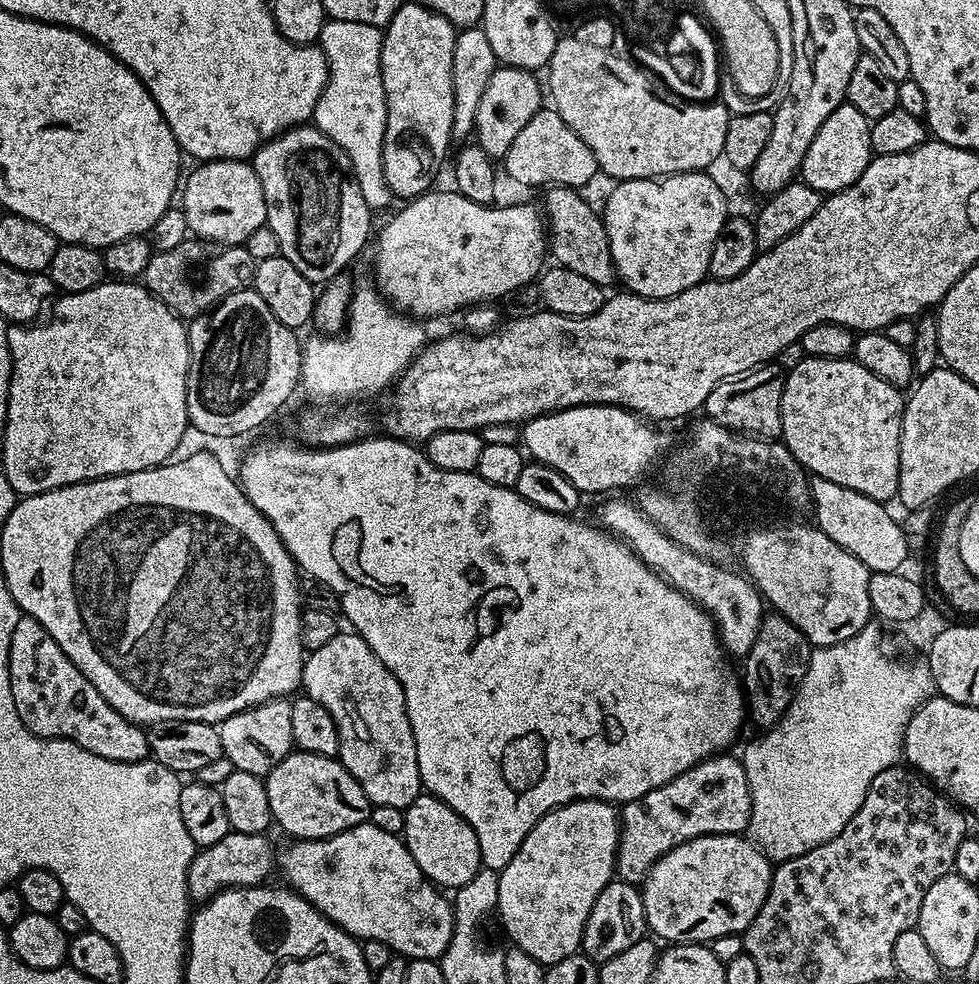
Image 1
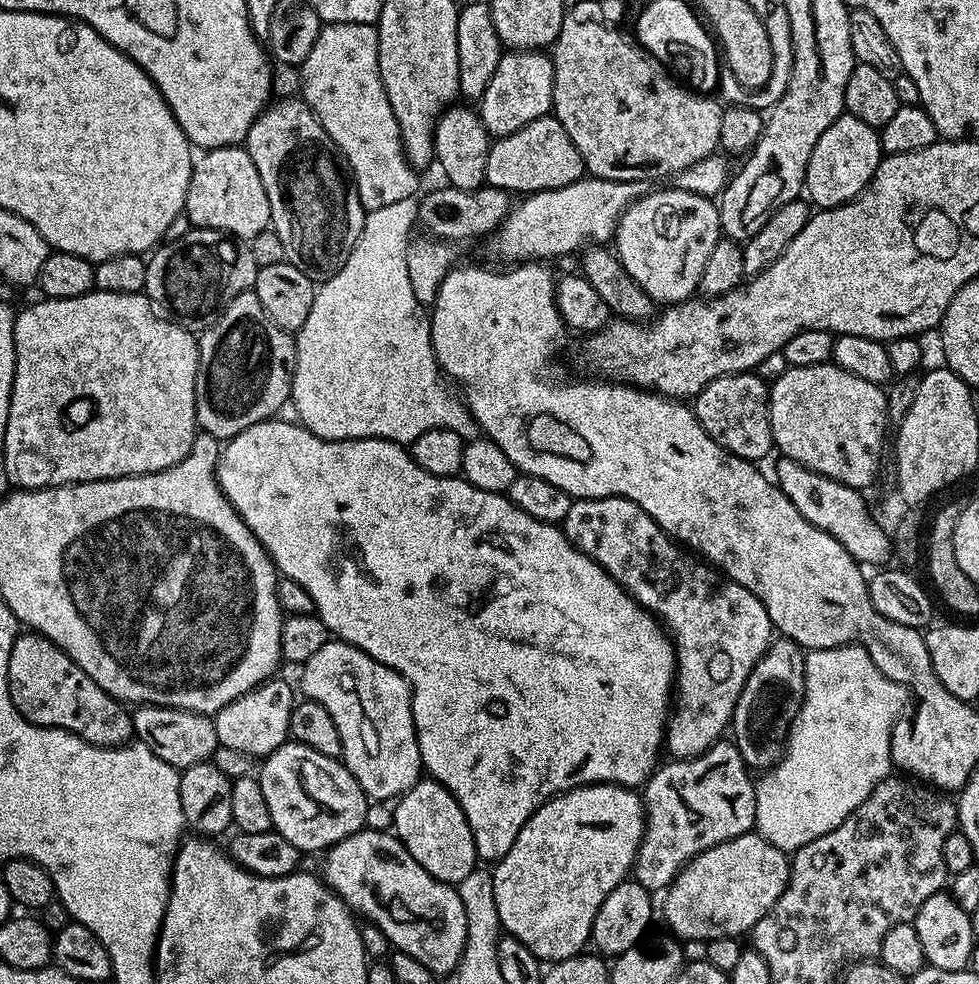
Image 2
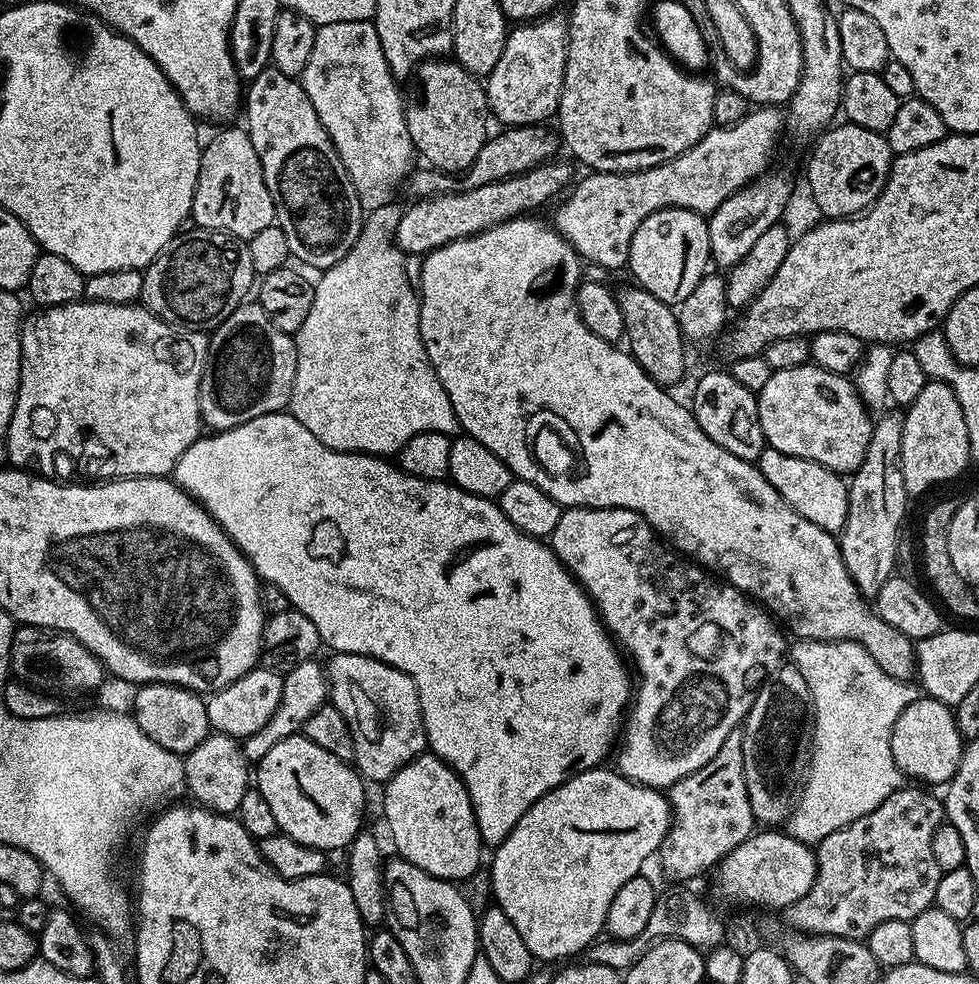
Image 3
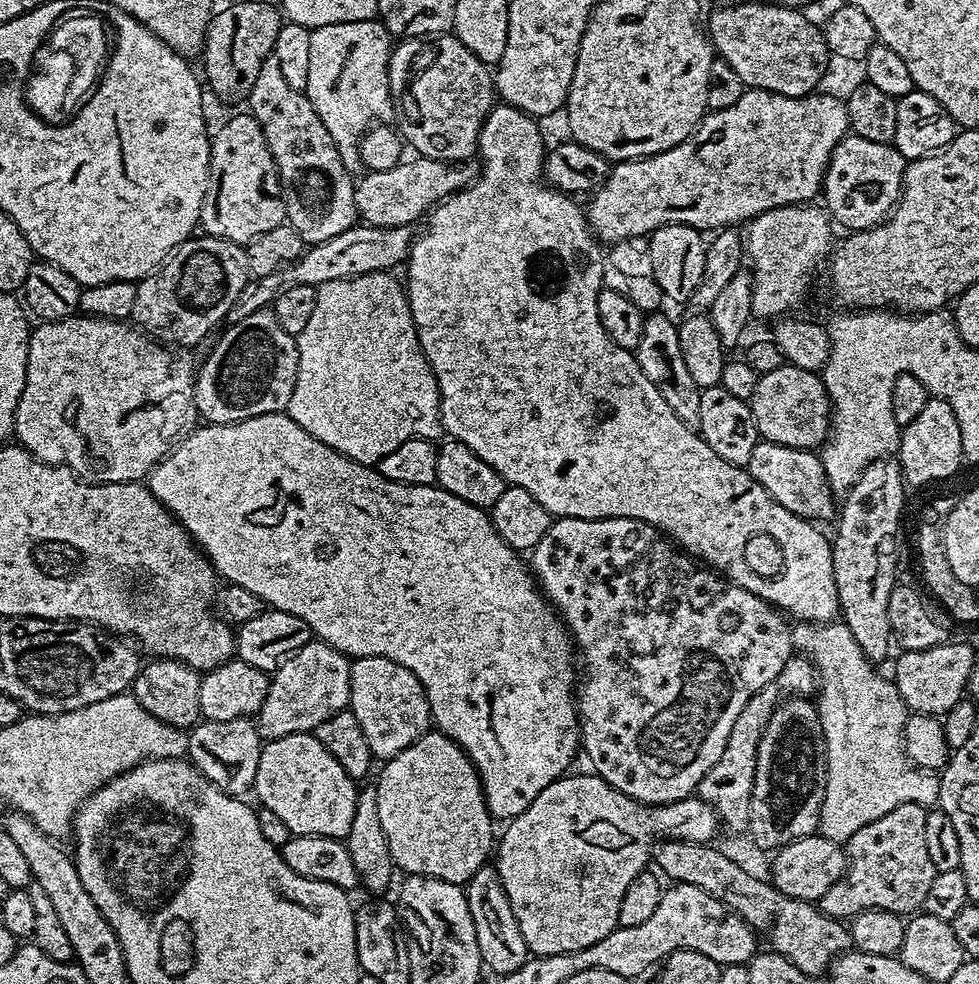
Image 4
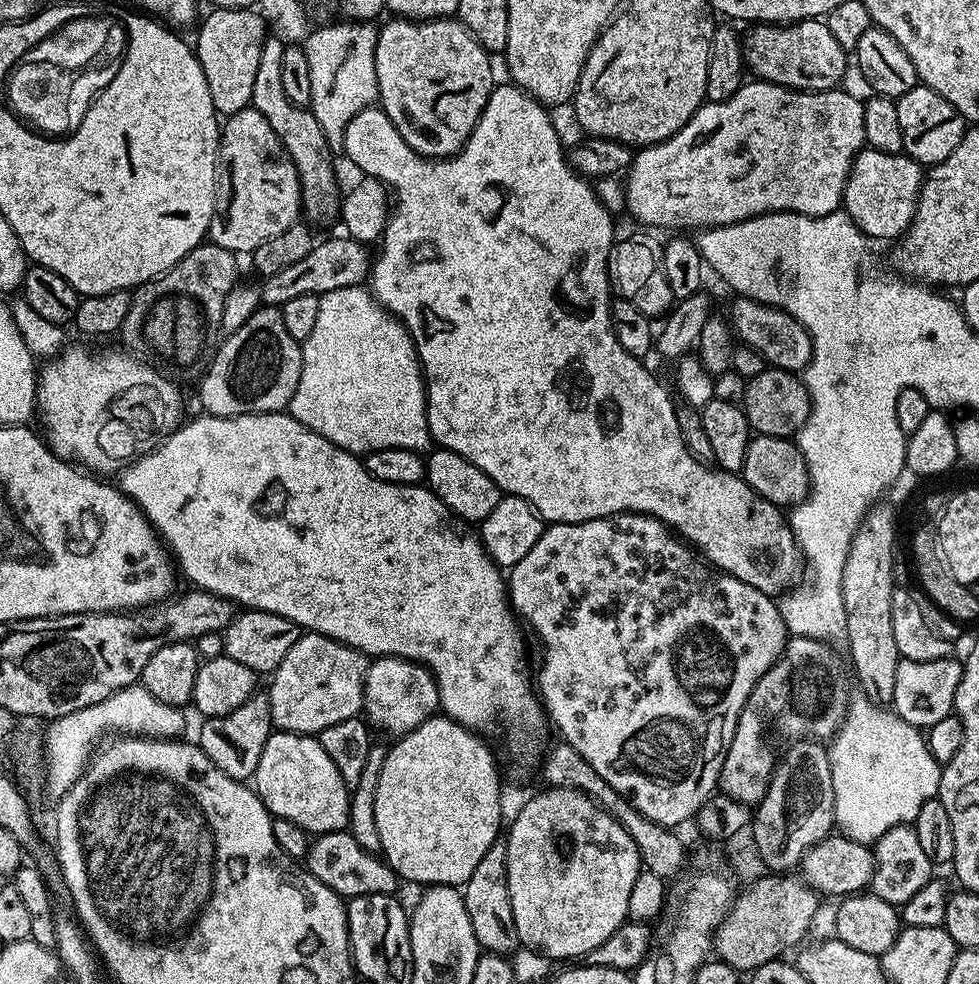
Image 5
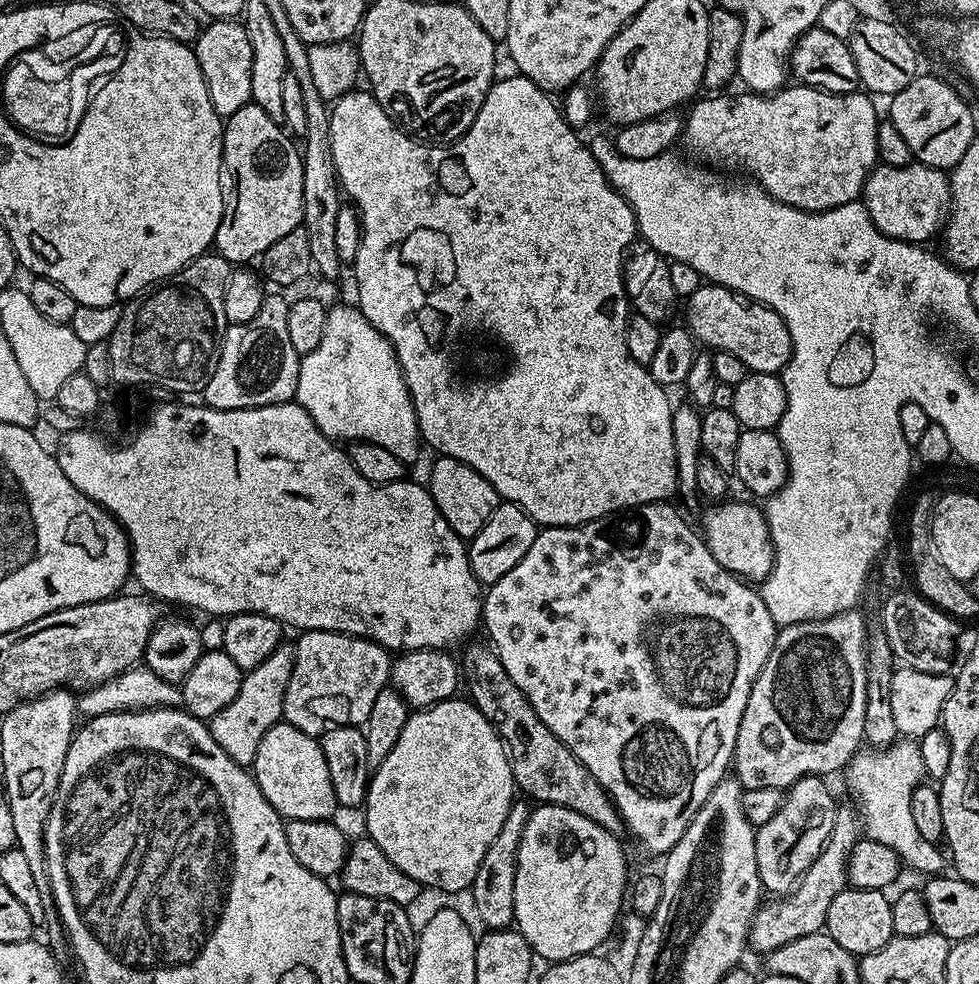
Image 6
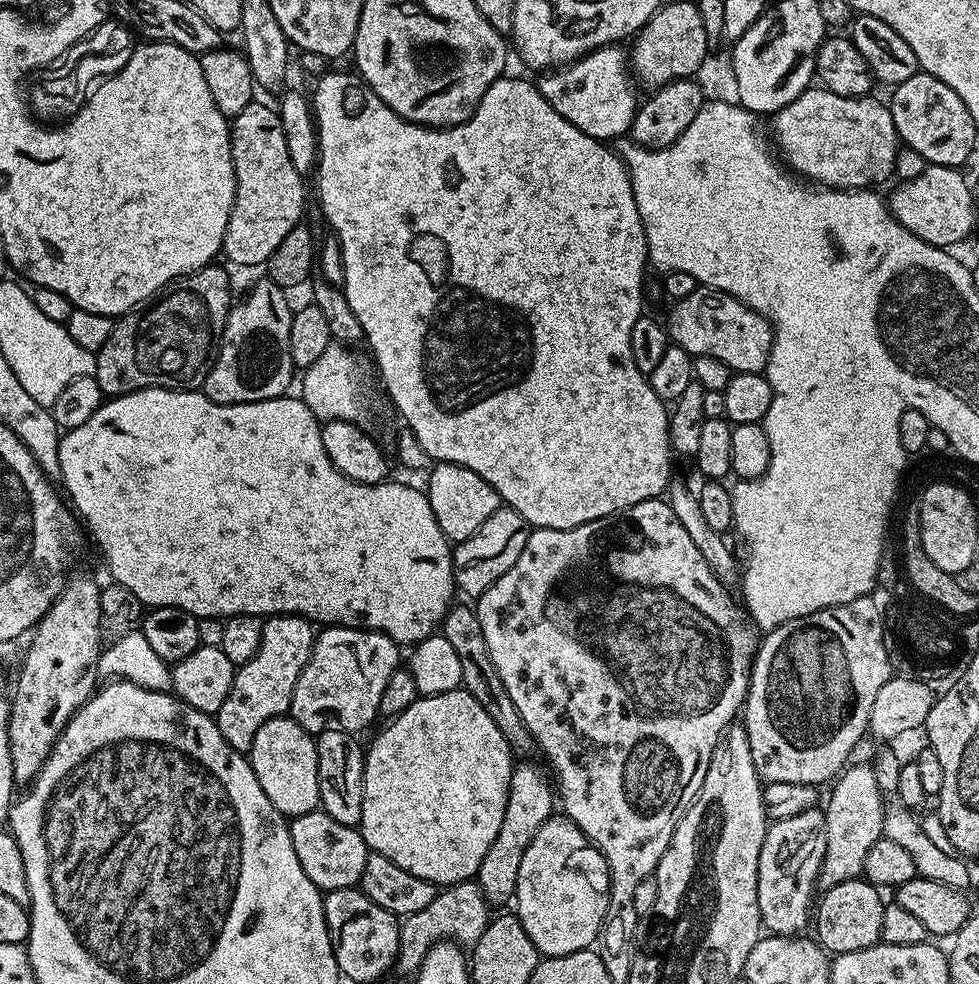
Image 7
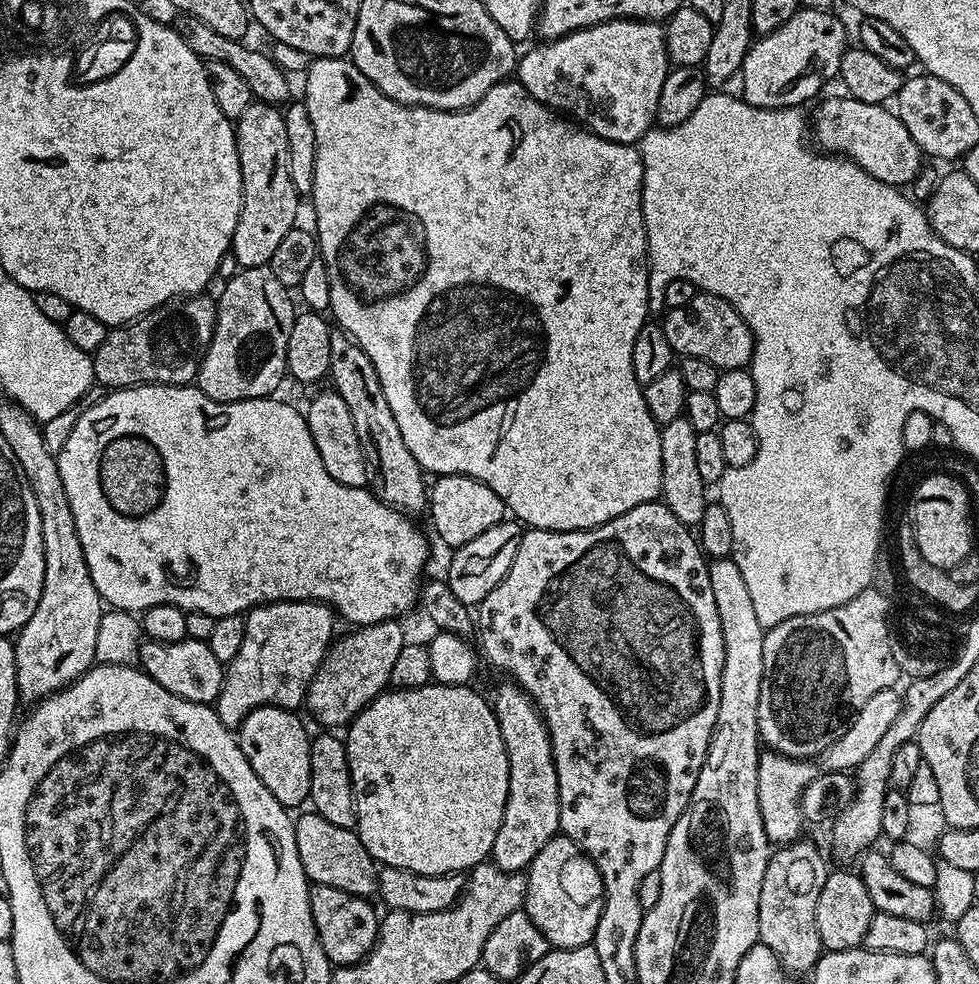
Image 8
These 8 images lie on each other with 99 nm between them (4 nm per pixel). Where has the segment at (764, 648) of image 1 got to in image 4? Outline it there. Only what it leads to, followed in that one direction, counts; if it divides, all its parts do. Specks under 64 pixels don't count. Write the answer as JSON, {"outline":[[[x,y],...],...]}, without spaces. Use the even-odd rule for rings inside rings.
{"outline":[[[803,696],[781,699],[758,742],[747,835],[752,835],[758,847],[771,850],[785,848],[798,838],[813,835],[820,827],[820,807],[827,781],[819,707]]]}

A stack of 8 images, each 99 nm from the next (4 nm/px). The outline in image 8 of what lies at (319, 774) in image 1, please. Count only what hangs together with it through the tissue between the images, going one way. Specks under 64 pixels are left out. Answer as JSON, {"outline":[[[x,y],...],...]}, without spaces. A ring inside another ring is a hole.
{"outline":[[[266,707],[254,710],[240,723],[238,739],[246,762],[258,774],[262,786],[274,794],[283,808],[296,810],[310,794],[310,732],[304,729],[295,711],[286,708]]]}

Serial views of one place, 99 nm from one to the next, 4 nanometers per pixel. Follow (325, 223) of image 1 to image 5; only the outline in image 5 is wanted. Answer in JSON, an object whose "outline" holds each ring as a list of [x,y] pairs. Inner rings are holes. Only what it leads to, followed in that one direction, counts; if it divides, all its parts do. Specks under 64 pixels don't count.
{"outline":[[[276,34],[269,35],[265,39],[264,45],[262,46],[262,59],[258,62],[258,74],[254,78],[254,94],[252,95],[251,107],[258,110],[258,114],[262,114],[262,118],[266,118],[266,122],[270,122],[270,130],[274,130],[274,134],[278,134],[278,138],[282,142],[282,146],[290,154],[290,158],[294,162],[294,166],[298,170],[298,178],[300,179],[300,203],[302,205],[302,212],[309,221],[317,220],[318,223],[324,224],[327,220],[336,220],[340,214],[340,202],[342,199],[342,188],[336,185],[336,168],[332,165],[332,159],[334,159],[334,153],[328,148],[326,134],[323,133],[322,128],[318,124],[318,119],[314,116],[312,111],[307,107],[290,102],[290,98],[286,98],[286,90],[282,90],[282,54],[284,53],[285,42]]]}

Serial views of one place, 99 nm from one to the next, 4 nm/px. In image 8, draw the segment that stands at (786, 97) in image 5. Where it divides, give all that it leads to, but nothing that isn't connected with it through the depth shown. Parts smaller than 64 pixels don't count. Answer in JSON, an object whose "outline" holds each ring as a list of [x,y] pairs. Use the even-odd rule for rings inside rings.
{"outline":[[[847,94],[839,95],[829,100],[821,99],[812,116],[810,112],[810,132],[820,136],[819,147],[825,153],[853,160],[859,168],[866,170],[866,174],[870,174],[870,178],[878,178],[878,182],[893,186],[911,185],[922,167],[922,153],[918,142],[910,138],[910,130],[902,126],[895,111],[883,104],[862,102]]]}

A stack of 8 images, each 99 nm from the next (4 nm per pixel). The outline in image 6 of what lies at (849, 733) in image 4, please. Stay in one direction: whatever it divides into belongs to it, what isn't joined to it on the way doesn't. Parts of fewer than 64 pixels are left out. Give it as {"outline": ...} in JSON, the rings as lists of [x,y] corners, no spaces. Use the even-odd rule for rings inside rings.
{"outline":[[[900,738],[889,748],[881,750],[869,747],[868,752],[864,751],[857,751],[846,769],[848,788],[852,791],[853,798],[857,800],[855,803],[858,805],[863,835],[874,842],[882,842],[882,846],[890,846],[890,850],[897,852],[901,861],[907,867],[909,864],[916,872],[928,872],[924,874],[943,873],[946,868],[945,853],[943,851],[940,853],[941,849],[937,845],[926,842],[926,838],[922,838],[922,834],[918,834],[918,829],[914,827],[914,818],[910,814],[910,794],[914,794],[914,790],[919,784],[925,783],[926,780],[919,743],[908,738]]]}

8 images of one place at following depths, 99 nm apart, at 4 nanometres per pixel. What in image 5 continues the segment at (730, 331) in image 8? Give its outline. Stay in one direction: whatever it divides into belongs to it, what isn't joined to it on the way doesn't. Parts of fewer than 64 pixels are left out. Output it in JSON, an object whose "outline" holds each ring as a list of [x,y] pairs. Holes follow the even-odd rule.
{"outline":[[[736,298],[732,304],[730,323],[735,339],[739,343],[758,350],[758,354],[762,354],[764,361],[771,367],[800,374],[810,362],[812,357],[810,334],[802,326],[802,322],[798,322],[793,316],[786,314],[781,308],[774,307],[773,304]]]}

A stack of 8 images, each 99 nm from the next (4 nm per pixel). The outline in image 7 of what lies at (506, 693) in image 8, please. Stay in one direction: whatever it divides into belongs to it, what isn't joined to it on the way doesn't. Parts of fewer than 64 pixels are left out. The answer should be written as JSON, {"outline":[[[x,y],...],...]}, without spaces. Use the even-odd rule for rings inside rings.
{"outline":[[[517,763],[512,770],[510,790],[506,798],[506,814],[502,814],[502,827],[498,829],[498,838],[494,838],[490,850],[486,850],[486,858],[482,858],[482,866],[478,873],[478,883],[482,894],[488,899],[489,905],[504,904],[516,894],[518,866],[522,866],[522,854],[526,854],[526,846],[538,834],[538,830],[553,815],[554,788],[544,777],[540,768],[532,764]]]}

